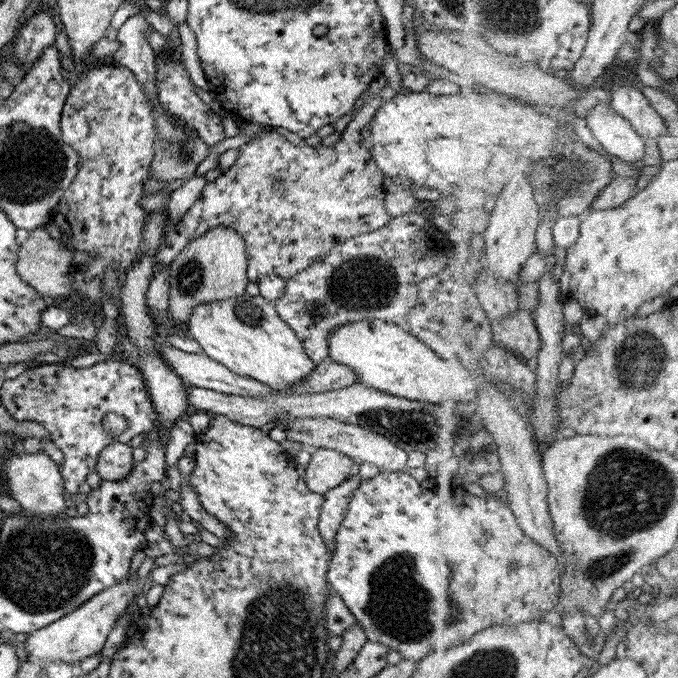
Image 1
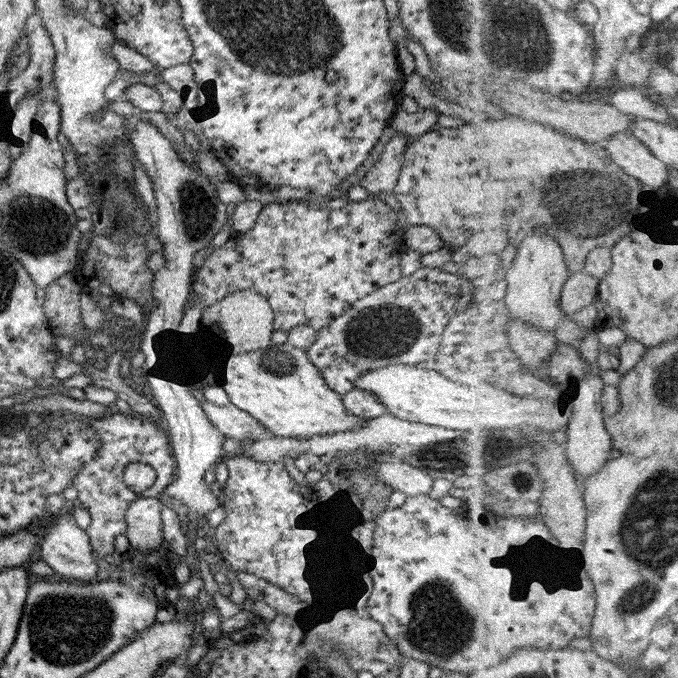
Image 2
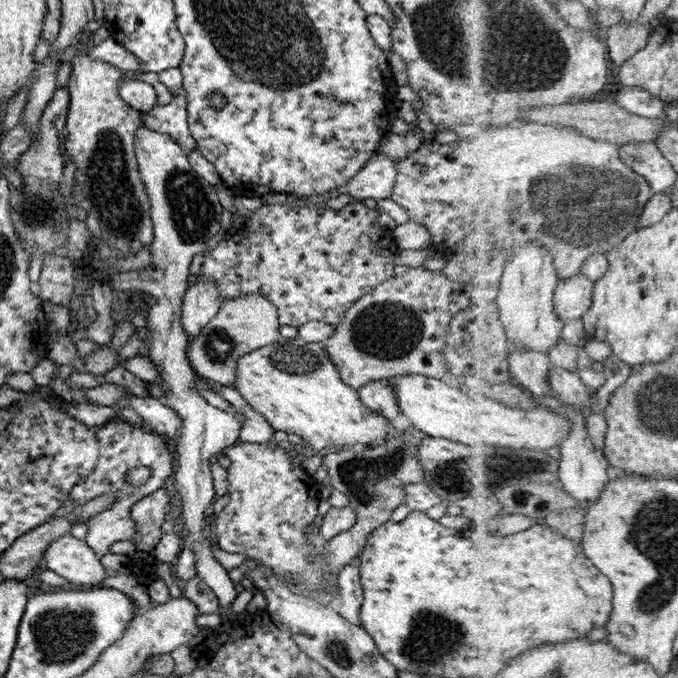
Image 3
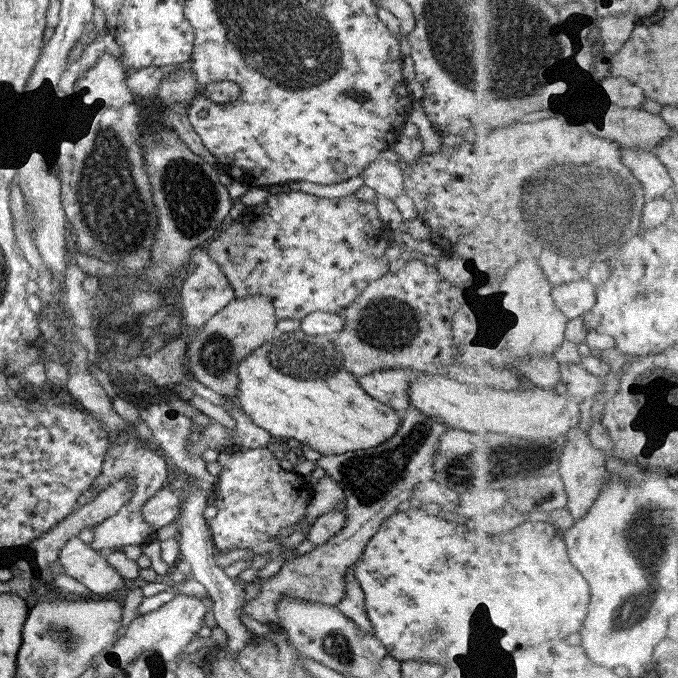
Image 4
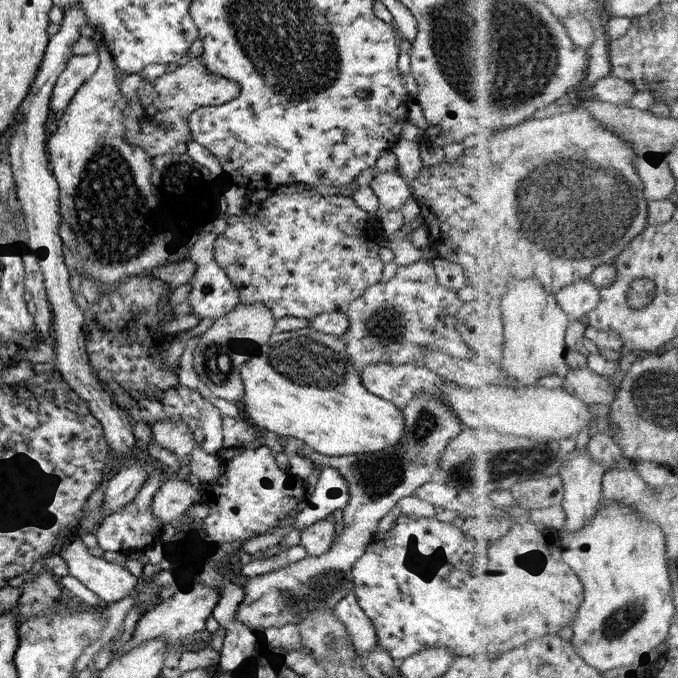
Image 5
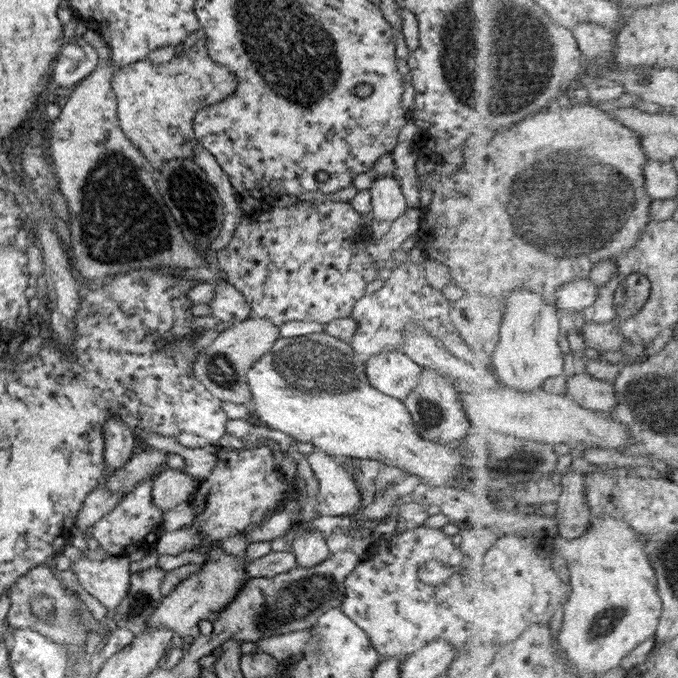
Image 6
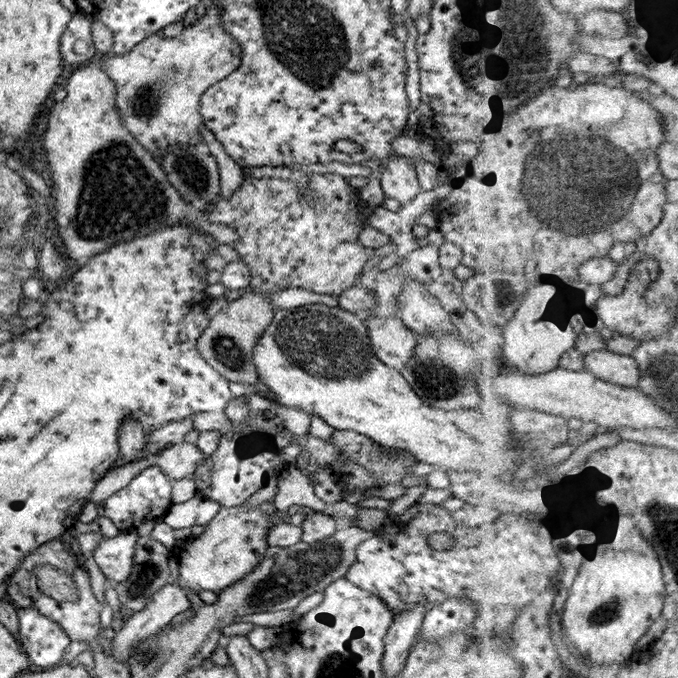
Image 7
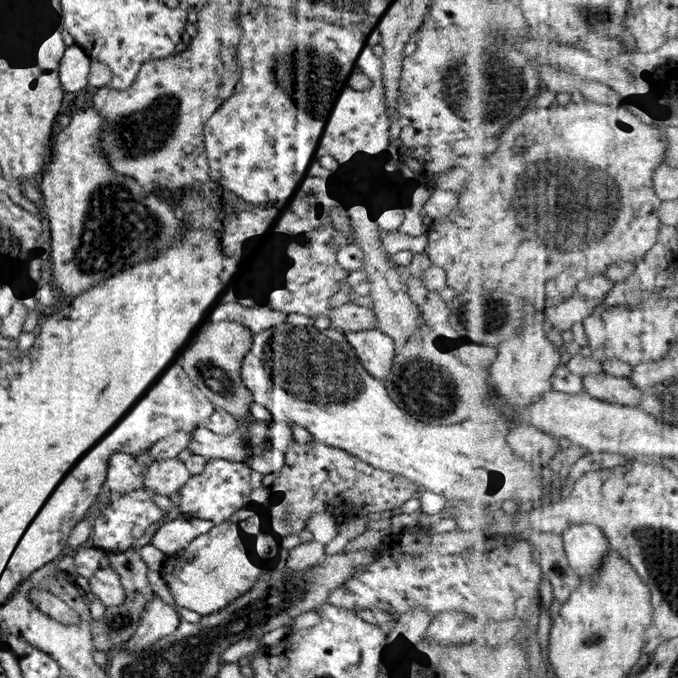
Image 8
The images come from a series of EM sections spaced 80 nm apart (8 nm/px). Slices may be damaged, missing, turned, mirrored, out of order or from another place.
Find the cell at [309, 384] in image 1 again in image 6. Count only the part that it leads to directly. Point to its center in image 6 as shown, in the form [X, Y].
[391, 373]

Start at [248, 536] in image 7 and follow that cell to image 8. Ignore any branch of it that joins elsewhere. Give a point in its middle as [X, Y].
[210, 572]

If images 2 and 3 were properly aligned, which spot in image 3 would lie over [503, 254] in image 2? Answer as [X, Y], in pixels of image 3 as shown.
[498, 252]

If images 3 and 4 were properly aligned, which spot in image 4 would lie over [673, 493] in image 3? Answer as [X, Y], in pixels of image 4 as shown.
[666, 485]

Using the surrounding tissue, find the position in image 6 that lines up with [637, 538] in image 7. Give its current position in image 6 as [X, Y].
[626, 557]

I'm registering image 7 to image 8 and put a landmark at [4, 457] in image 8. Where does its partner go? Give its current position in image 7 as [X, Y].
[2, 425]

